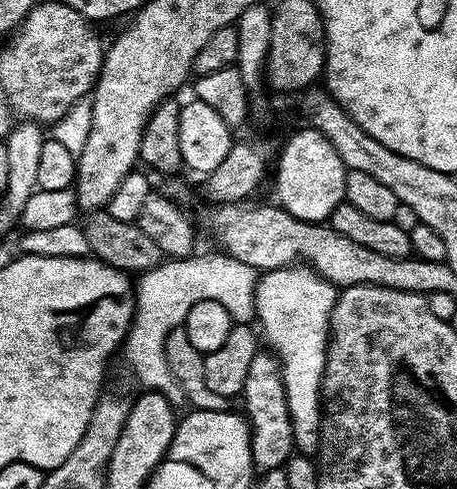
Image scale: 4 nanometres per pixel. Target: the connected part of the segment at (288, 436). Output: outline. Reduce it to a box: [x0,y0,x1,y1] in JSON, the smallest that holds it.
[240,350,296,472]

